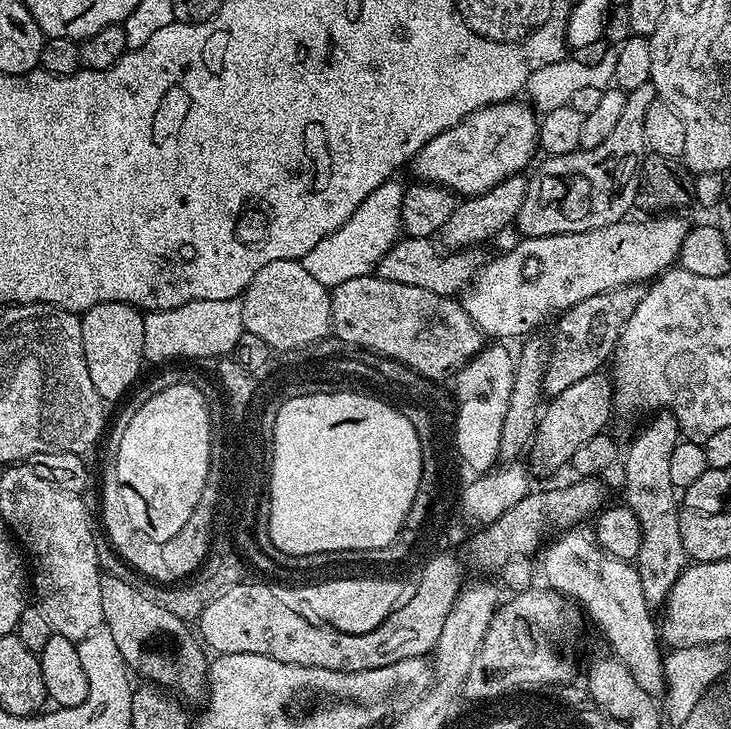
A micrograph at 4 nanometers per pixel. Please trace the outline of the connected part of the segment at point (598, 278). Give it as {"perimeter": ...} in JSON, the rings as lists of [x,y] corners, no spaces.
{"perimeter":[[[666,214],[661,218],[645,219],[648,220],[645,224],[625,218],[589,232],[521,239],[521,244],[514,245],[489,264],[487,261],[477,271],[462,296],[466,314],[470,314],[485,337],[508,342],[511,336],[527,338],[533,335],[543,329],[540,327],[548,319],[559,317],[586,298],[594,298],[594,294],[624,288],[628,284],[651,282],[679,261],[682,242],[690,228],[678,217]]]}

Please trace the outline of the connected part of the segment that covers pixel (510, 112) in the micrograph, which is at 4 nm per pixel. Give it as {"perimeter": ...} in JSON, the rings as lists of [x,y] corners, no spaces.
{"perimeter":[[[520,98],[503,100],[500,104],[479,108],[453,128],[430,138],[430,142],[426,142],[426,146],[422,146],[422,150],[418,150],[418,154],[412,157],[410,169],[412,168],[413,174],[416,175],[413,177],[417,181],[448,188],[460,198],[477,196],[498,186],[498,182],[506,182],[506,178],[521,175],[525,171],[523,168],[531,162],[532,155],[537,155],[539,143],[540,122],[538,113],[531,103]]]}

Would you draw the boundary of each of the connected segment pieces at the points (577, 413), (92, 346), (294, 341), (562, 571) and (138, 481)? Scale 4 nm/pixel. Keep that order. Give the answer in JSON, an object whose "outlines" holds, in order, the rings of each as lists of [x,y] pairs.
{"outlines":[[[[604,370],[586,374],[586,378],[562,390],[562,394],[551,397],[540,413],[540,421],[530,445],[531,471],[556,472],[560,467],[570,465],[574,452],[590,438],[603,433],[612,416],[614,417],[614,385],[611,375]]],[[[102,302],[83,313],[80,321],[82,322],[82,350],[86,354],[86,370],[90,370],[90,382],[94,382],[94,390],[98,390],[98,394],[106,402],[112,402],[119,396],[127,397],[133,385],[141,379],[140,367],[145,367],[146,364],[144,316],[141,309],[122,302]]],[[[279,260],[262,266],[240,300],[245,332],[258,334],[273,350],[307,349],[332,332],[332,297],[298,260]]],[[[577,526],[557,536],[560,537],[552,545],[549,543],[543,549],[544,557],[540,560],[540,568],[548,579],[545,580],[547,587],[569,601],[577,600],[600,627],[599,635],[616,645],[617,652],[643,685],[642,690],[654,698],[659,697],[665,691],[662,641],[657,621],[648,613],[650,606],[642,594],[642,578],[638,578],[635,563],[619,560],[601,550],[591,527]]],[[[195,383],[176,384],[154,394],[122,432],[122,442],[116,450],[123,502],[128,505],[128,512],[131,512],[135,524],[161,545],[186,525],[190,519],[189,512],[193,511],[193,504],[200,494],[212,442],[208,401],[209,397],[201,393]]]]}

